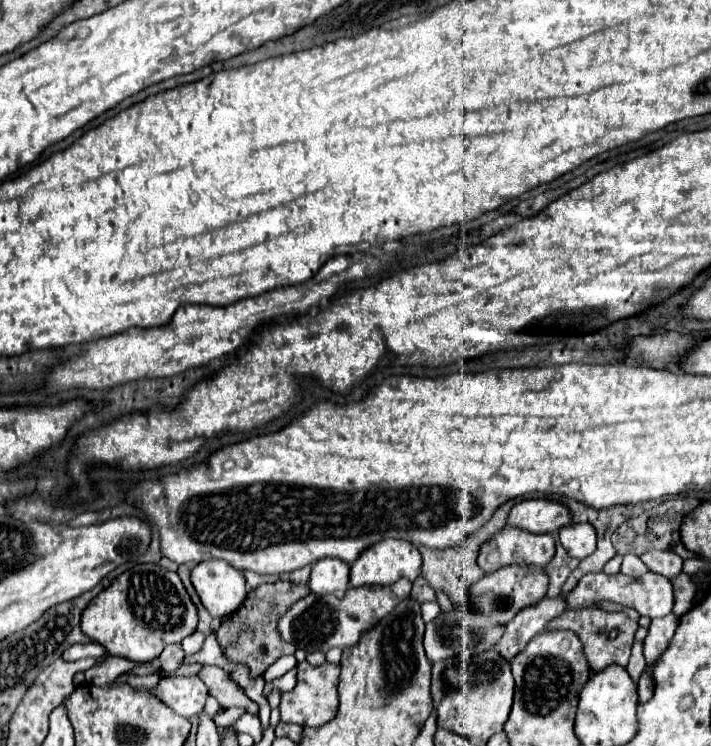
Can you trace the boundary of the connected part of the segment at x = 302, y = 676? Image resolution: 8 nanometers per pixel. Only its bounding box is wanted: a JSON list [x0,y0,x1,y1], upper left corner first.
[279,662,339,728]

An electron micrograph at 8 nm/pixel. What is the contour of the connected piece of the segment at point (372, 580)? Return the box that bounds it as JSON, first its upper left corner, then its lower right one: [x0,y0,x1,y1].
[349,540,421,586]

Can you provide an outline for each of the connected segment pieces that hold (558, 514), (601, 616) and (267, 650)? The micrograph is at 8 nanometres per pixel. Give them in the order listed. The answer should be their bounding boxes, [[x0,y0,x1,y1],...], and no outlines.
[[507,500,569,534],[549,606,637,672],[217,582,309,676]]

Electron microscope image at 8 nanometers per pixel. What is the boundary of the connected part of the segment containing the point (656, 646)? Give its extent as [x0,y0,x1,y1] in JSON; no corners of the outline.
[645,614,677,664]

